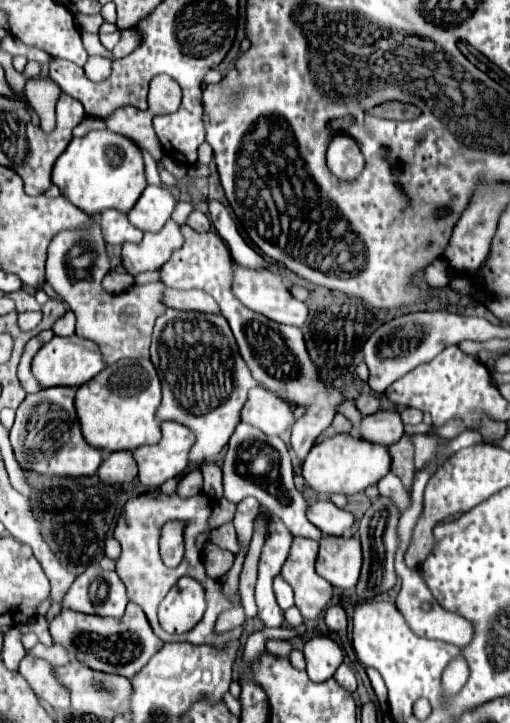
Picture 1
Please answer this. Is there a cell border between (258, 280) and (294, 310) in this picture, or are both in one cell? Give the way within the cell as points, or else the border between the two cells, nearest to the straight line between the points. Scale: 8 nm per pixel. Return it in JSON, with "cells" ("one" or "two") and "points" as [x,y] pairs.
{"cells":"one","points":[[278,306]]}

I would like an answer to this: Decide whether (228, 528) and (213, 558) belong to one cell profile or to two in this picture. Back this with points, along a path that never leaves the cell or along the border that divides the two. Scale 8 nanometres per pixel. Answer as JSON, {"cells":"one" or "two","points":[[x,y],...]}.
{"cells":"two","points":[[209,542],[216,544],[218,547],[223,548],[224,550],[227,550]]}

